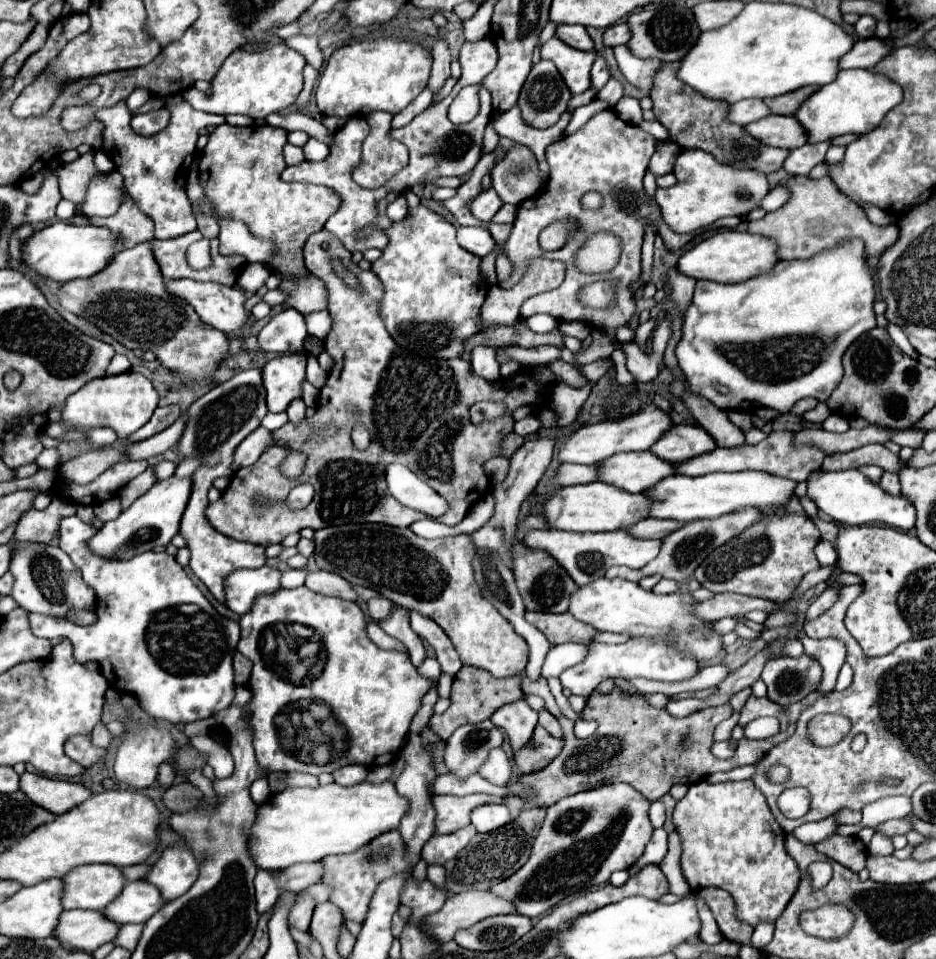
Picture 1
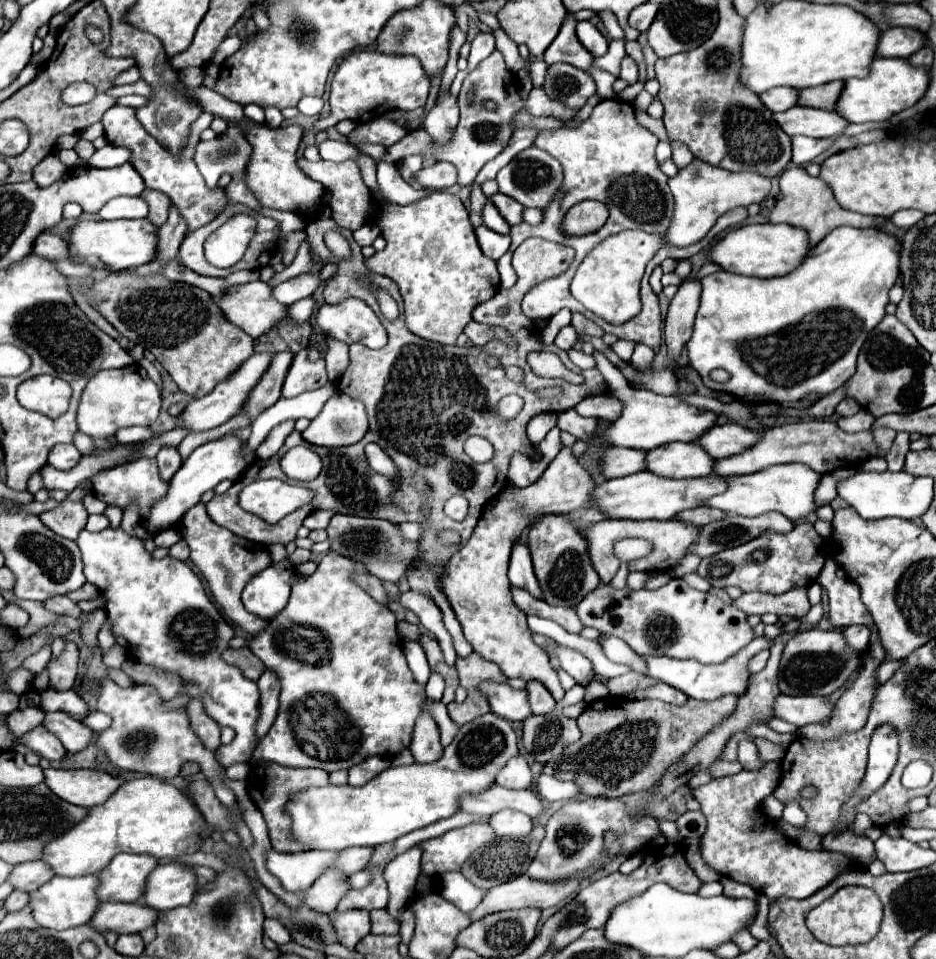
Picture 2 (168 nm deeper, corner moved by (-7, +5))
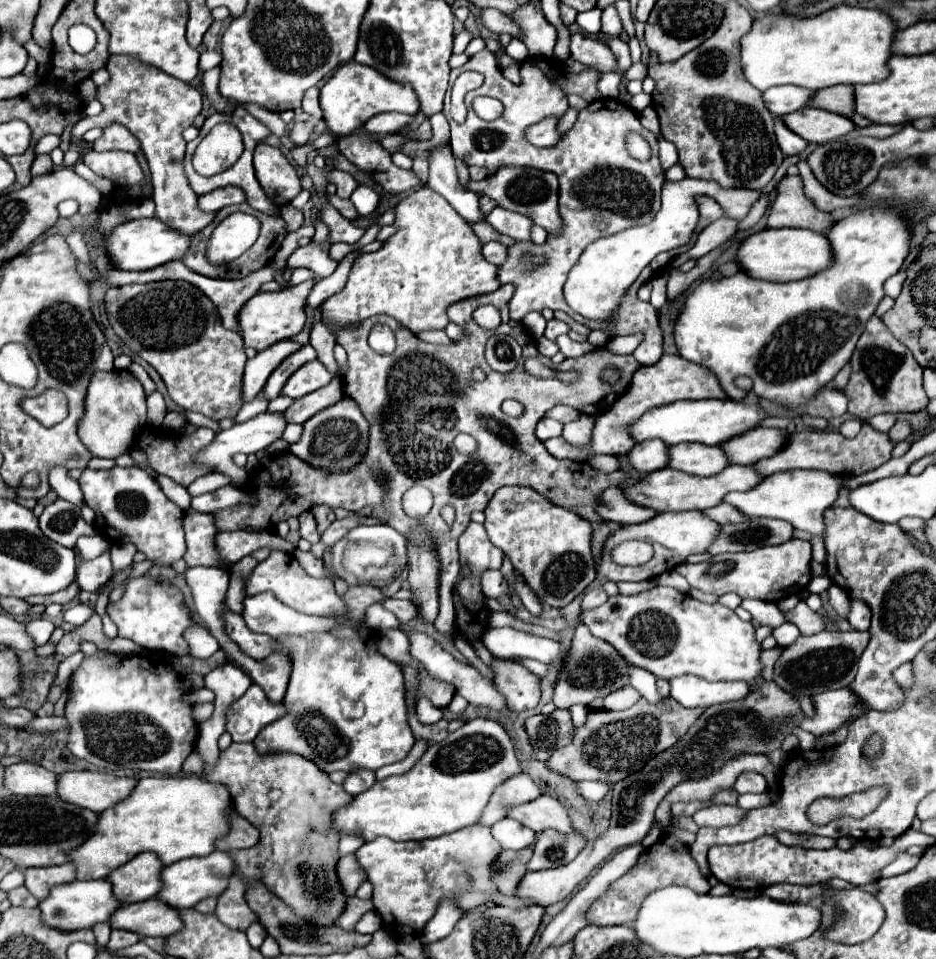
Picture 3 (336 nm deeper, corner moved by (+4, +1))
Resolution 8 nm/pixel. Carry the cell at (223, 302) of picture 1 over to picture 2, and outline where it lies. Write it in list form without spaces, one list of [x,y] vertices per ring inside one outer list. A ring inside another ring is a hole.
[[[264,281],[232,287],[224,297],[216,297],[214,301],[220,305],[228,321],[244,329],[254,339],[266,335],[288,317],[286,305],[280,305],[274,299],[272,287]]]

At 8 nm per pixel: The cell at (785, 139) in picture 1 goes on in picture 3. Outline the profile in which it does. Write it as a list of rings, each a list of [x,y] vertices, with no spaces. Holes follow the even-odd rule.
[[[799,109],[793,111],[785,117],[781,117],[781,121],[799,137],[803,137],[809,143],[827,143],[833,141],[841,135],[847,135],[849,131],[855,129],[855,125],[847,119],[841,117],[837,113],[829,113],[823,109]]]

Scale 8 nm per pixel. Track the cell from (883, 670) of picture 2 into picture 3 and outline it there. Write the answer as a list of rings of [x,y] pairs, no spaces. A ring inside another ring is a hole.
[[[911,663],[901,665],[893,672],[893,676],[904,688],[912,687],[914,680]]]

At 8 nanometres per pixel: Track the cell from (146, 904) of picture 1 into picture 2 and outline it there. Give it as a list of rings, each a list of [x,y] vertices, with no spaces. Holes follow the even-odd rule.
[[[166,863],[158,865],[148,879],[148,889],[144,893],[144,905],[158,911],[168,911],[174,907],[188,905],[196,895],[198,883],[192,865]]]

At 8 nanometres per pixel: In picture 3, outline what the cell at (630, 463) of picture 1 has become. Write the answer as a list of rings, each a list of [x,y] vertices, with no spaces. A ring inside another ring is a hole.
[[[679,443],[669,447],[667,467],[683,473],[709,477],[709,475],[717,475],[727,465],[729,465],[727,457],[719,447],[709,447],[703,443]]]

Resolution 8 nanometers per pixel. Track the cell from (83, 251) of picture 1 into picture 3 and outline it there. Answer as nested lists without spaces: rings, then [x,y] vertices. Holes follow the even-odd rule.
[[[155,217],[153,219],[133,219],[127,223],[121,223],[117,225],[117,229],[113,229],[113,233],[105,237],[105,249],[109,253],[111,263],[123,271],[145,271],[145,269],[159,267],[167,261],[181,259],[189,243],[191,243],[191,237],[175,233],[167,225],[161,225],[161,221]]]

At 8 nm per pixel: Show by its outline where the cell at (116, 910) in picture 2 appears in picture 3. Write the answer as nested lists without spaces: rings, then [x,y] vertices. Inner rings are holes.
[[[155,899],[121,905],[111,915],[109,925],[111,929],[125,929],[145,937],[169,937],[183,927],[177,909]]]

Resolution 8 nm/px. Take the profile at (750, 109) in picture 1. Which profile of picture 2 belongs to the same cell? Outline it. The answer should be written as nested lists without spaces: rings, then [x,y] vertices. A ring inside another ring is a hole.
[[[776,87],[776,89],[764,91],[760,99],[764,101],[764,105],[768,105],[768,109],[774,109],[774,113],[778,113],[794,107],[798,103],[798,93],[800,91],[792,87]]]

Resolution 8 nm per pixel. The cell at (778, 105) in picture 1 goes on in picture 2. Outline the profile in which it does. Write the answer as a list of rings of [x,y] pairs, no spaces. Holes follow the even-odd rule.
[[[832,81],[828,85],[818,85],[818,87],[808,87],[800,91],[798,105],[804,107],[816,107],[816,109],[826,109],[826,111],[836,111],[836,103],[840,99],[840,93],[844,89],[844,81]]]

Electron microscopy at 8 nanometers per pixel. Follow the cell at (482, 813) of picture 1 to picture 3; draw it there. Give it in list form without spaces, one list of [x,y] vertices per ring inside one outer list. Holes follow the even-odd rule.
[[[501,819],[491,825],[491,835],[503,845],[503,849],[523,849],[533,845],[535,833],[515,819]]]

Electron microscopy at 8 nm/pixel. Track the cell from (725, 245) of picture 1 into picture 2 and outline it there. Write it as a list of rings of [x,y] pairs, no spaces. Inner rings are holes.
[[[786,223],[774,225],[744,225],[740,229],[730,231],[724,239],[718,241],[718,245],[710,251],[710,261],[718,263],[724,271],[738,273],[738,275],[750,275],[750,277],[780,277],[786,273],[792,273],[804,257],[812,251],[808,233],[800,227],[792,227]]]

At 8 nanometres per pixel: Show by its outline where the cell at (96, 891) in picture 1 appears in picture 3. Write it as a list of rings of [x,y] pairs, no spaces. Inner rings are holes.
[[[139,853],[125,865],[113,869],[113,873],[109,873],[107,879],[113,885],[113,893],[117,901],[121,901],[123,905],[137,903],[151,899],[159,893],[161,869],[163,865],[155,853]]]

